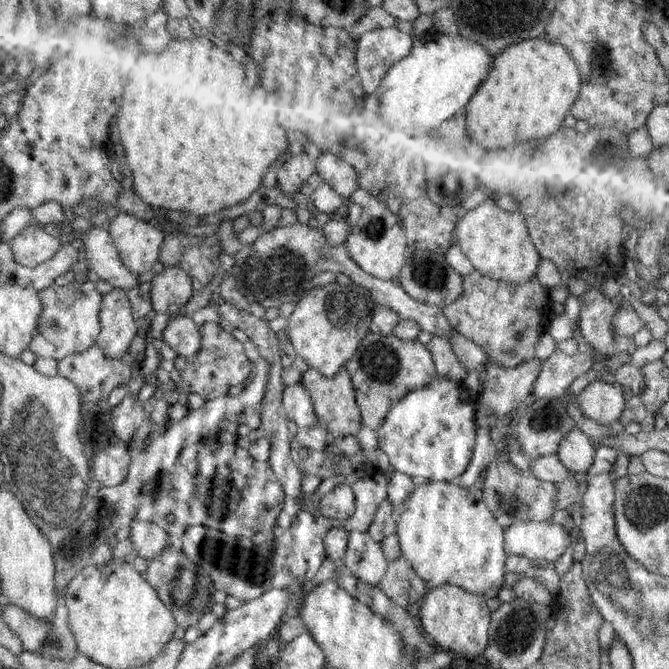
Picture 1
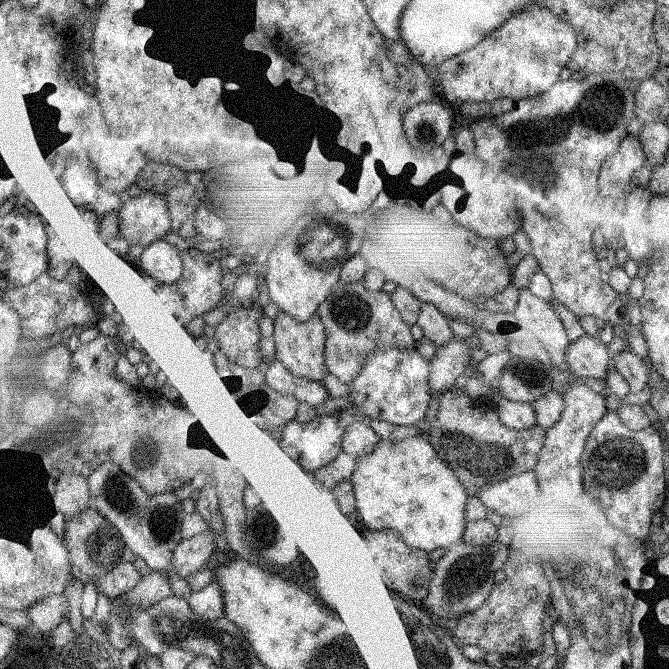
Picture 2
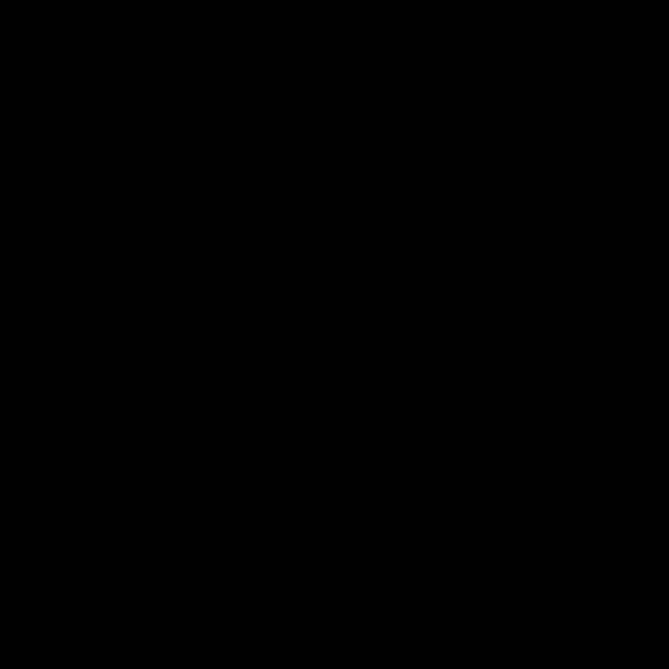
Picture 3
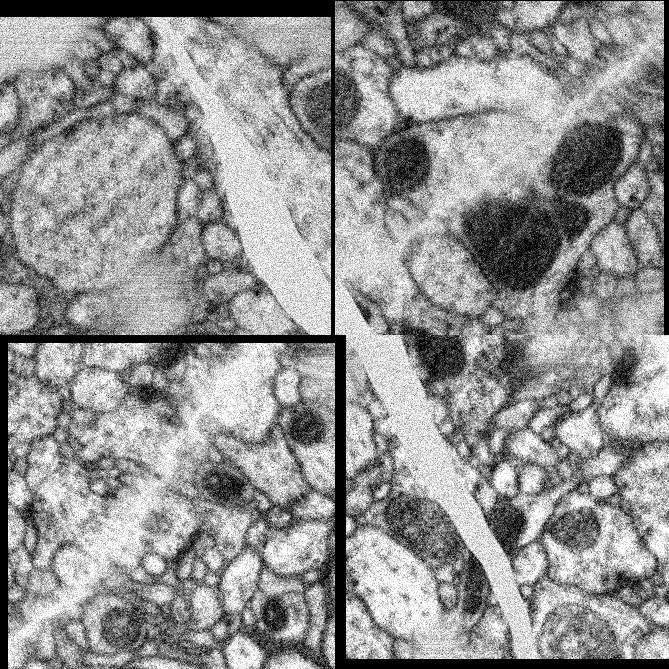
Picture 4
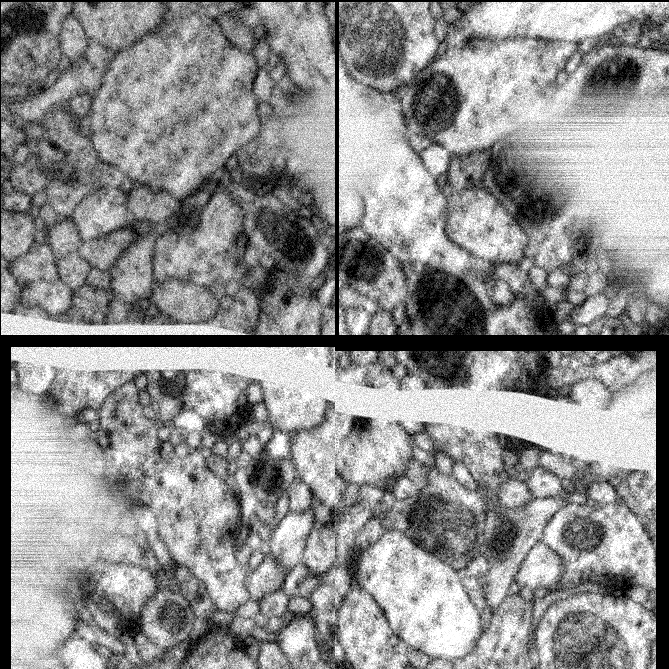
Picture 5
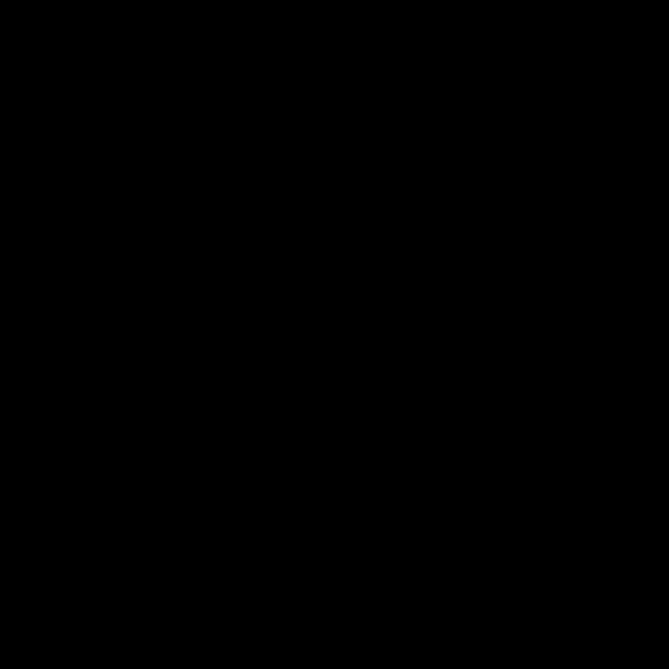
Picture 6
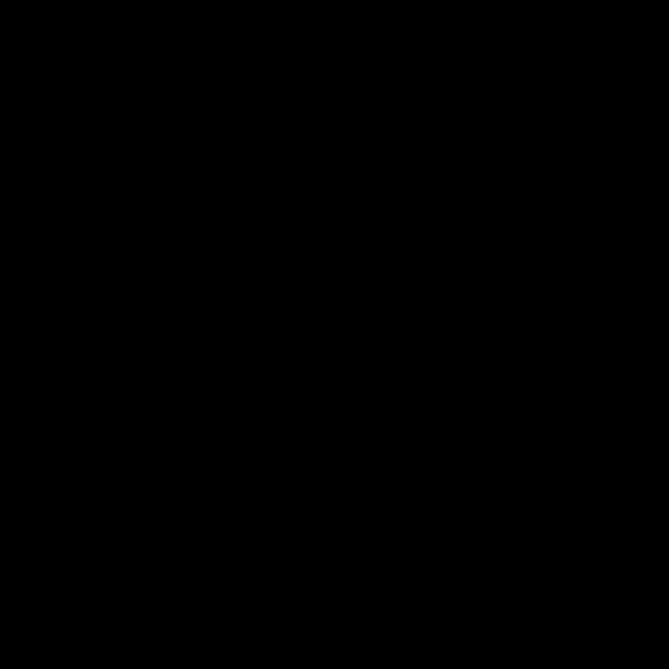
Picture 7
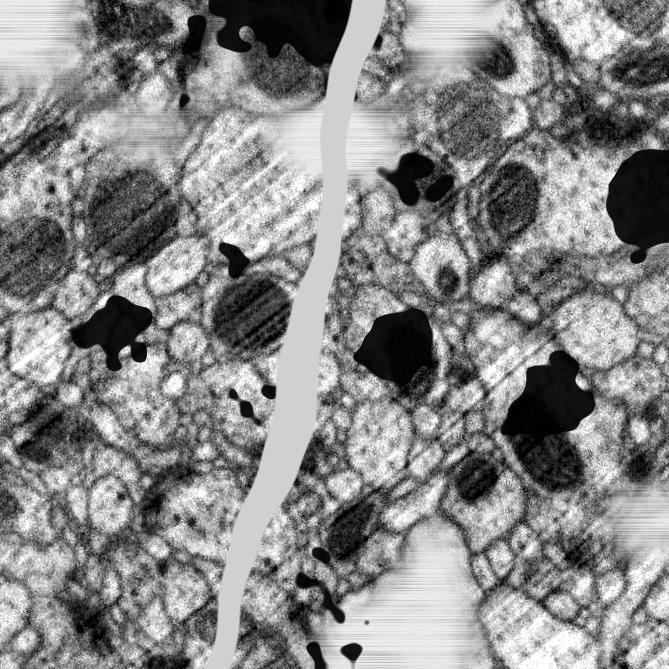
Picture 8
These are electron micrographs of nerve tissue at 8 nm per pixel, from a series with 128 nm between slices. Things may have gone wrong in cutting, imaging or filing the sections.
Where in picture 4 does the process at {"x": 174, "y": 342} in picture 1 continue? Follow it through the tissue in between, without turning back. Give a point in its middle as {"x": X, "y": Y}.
{"x": 96, "y": 390}

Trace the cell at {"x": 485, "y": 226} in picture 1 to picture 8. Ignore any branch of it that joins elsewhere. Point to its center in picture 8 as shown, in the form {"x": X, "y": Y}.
{"x": 592, "y": 328}

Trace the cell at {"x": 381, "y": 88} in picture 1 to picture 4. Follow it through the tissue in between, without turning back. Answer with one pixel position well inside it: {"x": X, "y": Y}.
{"x": 460, "y": 86}

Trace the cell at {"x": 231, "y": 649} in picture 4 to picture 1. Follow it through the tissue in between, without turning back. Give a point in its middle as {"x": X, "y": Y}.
{"x": 299, "y": 657}

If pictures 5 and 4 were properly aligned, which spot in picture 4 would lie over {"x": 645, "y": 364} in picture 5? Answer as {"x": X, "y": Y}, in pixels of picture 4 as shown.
{"x": 645, "y": 402}

